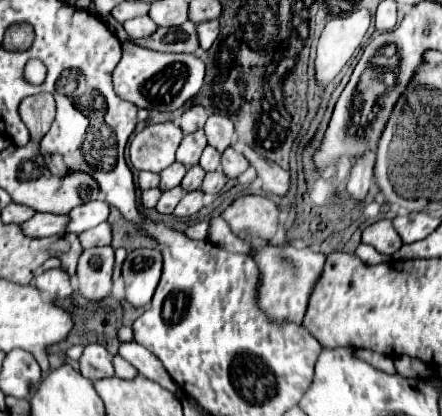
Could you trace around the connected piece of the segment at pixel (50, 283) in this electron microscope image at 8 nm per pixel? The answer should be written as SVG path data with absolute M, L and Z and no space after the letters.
M51 269L51 271L45 271L41 273L37 279L37 289L41 293L45 293L49 299L67 299L71 293L73 293L73 287L71 287L71 279L69 275L63 271L63 269Z

